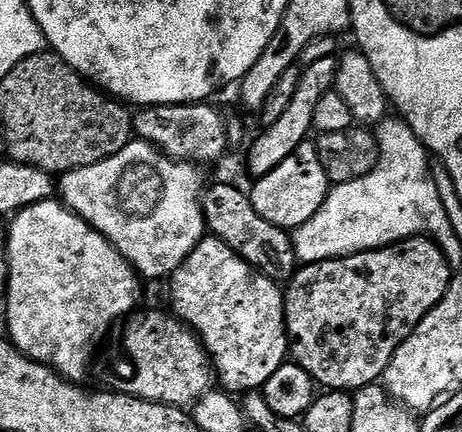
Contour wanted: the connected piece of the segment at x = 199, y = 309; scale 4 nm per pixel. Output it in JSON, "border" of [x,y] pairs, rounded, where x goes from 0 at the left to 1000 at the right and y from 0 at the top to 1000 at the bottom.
{"border":[[[457,542],[444,544],[429,569],[407,590],[403,606],[377,625],[361,650],[372,683],[370,720],[396,741],[433,782],[450,813],[463,870],[502,912],[535,912],[569,900],[571,887],[619,840],[628,815],[623,759],[615,752],[615,676],[600,650],[545,620],[485,556]]]}

